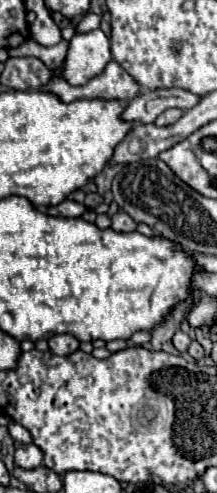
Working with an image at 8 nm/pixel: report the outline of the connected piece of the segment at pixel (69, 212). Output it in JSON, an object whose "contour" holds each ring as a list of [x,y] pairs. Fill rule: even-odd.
{"contour":[[[63,200],[57,206],[47,208],[49,216],[61,216],[61,218],[79,218],[85,212],[85,206],[75,200]]]}

